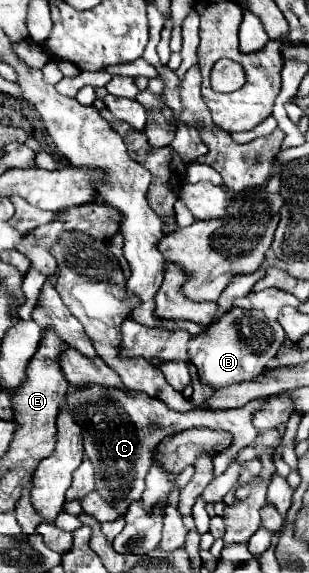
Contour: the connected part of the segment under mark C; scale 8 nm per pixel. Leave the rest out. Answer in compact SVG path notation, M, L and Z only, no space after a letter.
M101 386L77 388L67 394L67 402L75 414L77 424L83 430L85 454L95 466L95 490L113 506L117 506L123 514L133 500L139 500L145 490L145 474L153 460L153 450L165 436L179 434L189 428L213 428L227 430L233 434L233 446L223 454L213 458L213 478L221 476L227 466L235 460L237 452L253 442L253 416L257 410L265 406L265 400L253 400L247 406L233 410L187 410L175 412L169 410L163 402L149 398L139 392L121 392Z

